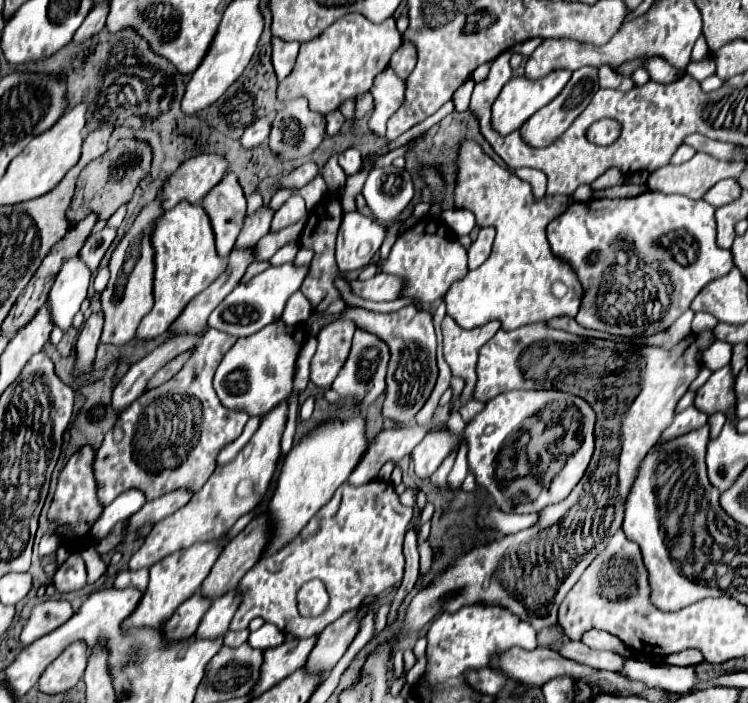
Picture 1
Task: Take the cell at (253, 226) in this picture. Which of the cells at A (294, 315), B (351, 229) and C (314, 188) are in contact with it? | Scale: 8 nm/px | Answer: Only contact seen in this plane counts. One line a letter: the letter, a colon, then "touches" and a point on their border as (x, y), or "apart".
A: apart
B: apart
C: apart

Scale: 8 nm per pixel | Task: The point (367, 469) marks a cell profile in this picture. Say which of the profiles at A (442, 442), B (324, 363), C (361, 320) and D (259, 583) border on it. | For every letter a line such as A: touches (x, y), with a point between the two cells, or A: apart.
A: touches (417, 443)
B: apart
C: touches (405, 425)
D: touches (361, 484)

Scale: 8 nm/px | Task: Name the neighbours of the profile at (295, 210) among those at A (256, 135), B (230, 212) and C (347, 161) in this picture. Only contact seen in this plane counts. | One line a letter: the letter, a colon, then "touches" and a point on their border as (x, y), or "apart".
A: apart
B: apart
C: apart

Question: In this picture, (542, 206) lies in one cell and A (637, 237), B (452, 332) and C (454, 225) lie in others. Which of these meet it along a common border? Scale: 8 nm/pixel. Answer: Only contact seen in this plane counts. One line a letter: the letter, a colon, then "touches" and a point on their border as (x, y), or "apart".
A: touches (562, 259)
B: touches (476, 326)
C: touches (468, 210)

